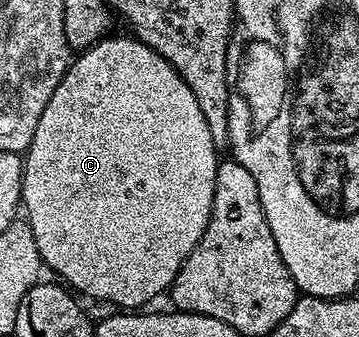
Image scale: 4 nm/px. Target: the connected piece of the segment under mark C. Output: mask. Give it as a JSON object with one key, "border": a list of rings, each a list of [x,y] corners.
{"border":[[[111,35],[73,57],[52,98],[48,98],[48,106],[44,106],[44,114],[40,114],[40,123],[36,125],[36,134],[32,134],[32,142],[24,153],[21,207],[24,209],[25,223],[32,230],[32,238],[36,238],[36,250],[43,265],[49,271],[51,268],[63,285],[69,286],[79,297],[91,296],[94,300],[115,304],[118,310],[138,310],[169,289],[180,266],[184,266],[188,254],[192,254],[200,242],[210,221],[220,152],[212,142],[212,134],[208,134],[208,122],[204,122],[204,113],[196,103],[192,90],[188,90],[188,82],[184,82],[173,66],[163,56],[156,54],[156,50],[137,38],[126,36]]]}

